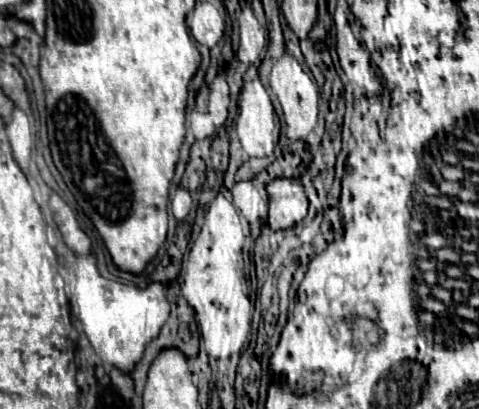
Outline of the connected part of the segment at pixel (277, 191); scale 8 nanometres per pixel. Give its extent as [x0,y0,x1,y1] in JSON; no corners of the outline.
[266,179,308,229]

